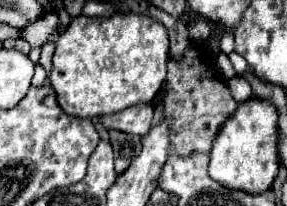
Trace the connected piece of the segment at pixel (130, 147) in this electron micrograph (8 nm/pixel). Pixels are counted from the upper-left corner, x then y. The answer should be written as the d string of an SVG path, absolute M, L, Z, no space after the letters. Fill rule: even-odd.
M108 130L110 134L110 144L116 152L116 172L122 174L132 158L136 158L142 150L142 142L140 142L140 136L132 136L132 134L124 134L124 132L112 132Z

